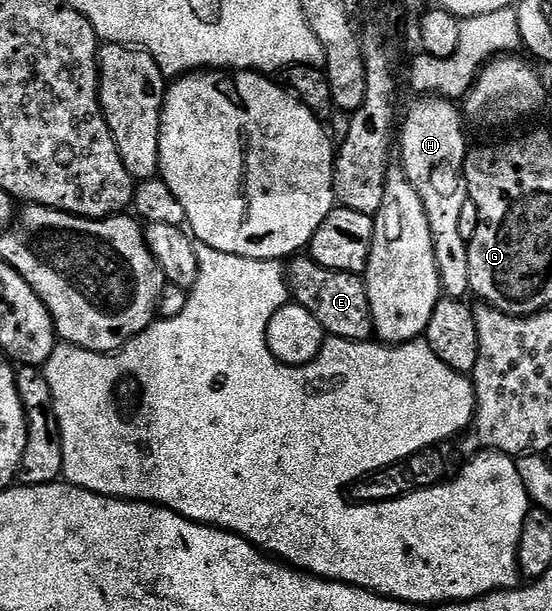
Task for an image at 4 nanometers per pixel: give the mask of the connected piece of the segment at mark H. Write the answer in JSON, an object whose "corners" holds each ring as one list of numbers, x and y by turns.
{"corners":[[420,97,415,101,417,103,409,109,408,116,402,119,404,129,398,133,398,153,400,151,402,155,406,177,418,191,430,221,434,257,443,294,450,299,464,299,470,291,470,261,468,243,462,241,458,220,462,218,462,205,466,205,469,199,464,176,464,162,470,150,470,142,464,136,466,119,453,100]]}

